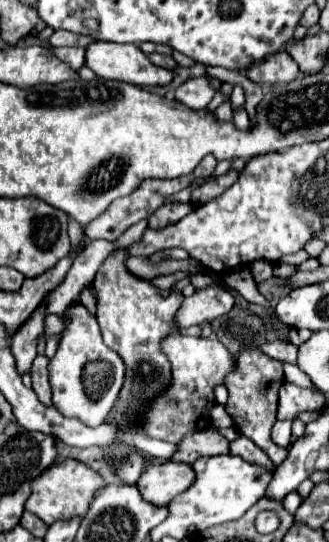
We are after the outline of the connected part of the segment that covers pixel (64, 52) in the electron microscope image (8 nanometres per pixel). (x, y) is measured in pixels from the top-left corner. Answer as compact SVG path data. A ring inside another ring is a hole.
M56 47L56 49L52 49L52 53L60 61L68 63L74 71L84 65L84 49L82 47Z

